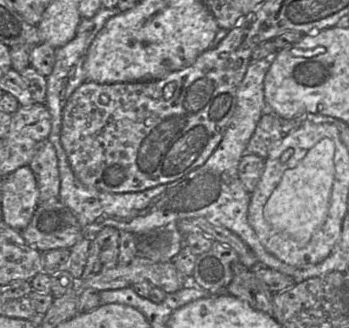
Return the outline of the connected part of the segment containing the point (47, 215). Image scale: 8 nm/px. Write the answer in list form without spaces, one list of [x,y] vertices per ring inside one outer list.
[[[59,198],[39,202],[29,224],[20,233],[28,245],[41,253],[70,249],[85,237],[74,213]]]

